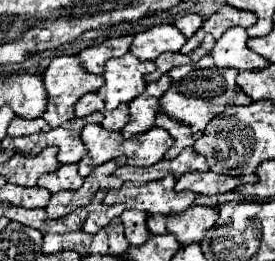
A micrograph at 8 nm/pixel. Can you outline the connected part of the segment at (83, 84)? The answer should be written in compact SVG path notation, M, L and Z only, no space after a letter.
M57 56L47 66L43 84L47 90L47 110L43 118L51 128L57 128L75 118L75 102L87 92L97 92L103 86L103 78L85 72L77 56Z

